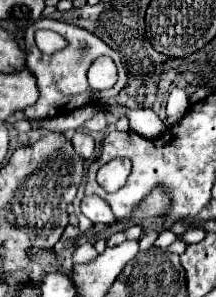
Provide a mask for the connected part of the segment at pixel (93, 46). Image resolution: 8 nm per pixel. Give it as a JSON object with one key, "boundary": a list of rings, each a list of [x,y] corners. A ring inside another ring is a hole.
{"boundary":[[[39,19],[37,23],[33,23],[31,27],[27,27],[25,31],[25,43],[27,43],[27,51],[29,51],[29,57],[27,57],[27,69],[35,75],[37,79],[37,87],[39,87],[39,99],[33,107],[27,107],[25,109],[25,119],[35,119],[35,121],[41,121],[41,119],[49,119],[49,117],[57,117],[61,115],[63,111],[72,111],[87,103],[93,101],[93,89],[89,87],[87,83],[87,69],[89,65],[99,57],[99,55],[109,55],[115,63],[117,63],[117,69],[119,69],[119,79],[121,79],[121,85],[119,89],[123,89],[125,81],[127,81],[127,71],[123,67],[123,63],[117,59],[115,51],[103,43],[99,37],[95,37],[93,33],[89,33],[87,29],[81,29],[77,25],[71,25],[71,23],[65,23],[65,21],[59,21],[59,19]],[[37,29],[51,29],[51,31],[57,31],[65,37],[67,41],[67,47],[53,53],[53,55],[45,55],[37,49],[35,45],[35,39],[33,39],[33,33]]]}

